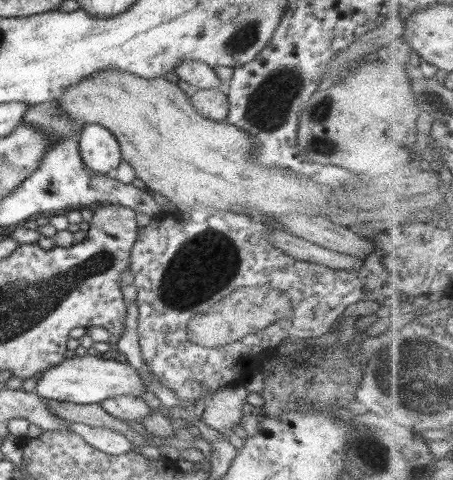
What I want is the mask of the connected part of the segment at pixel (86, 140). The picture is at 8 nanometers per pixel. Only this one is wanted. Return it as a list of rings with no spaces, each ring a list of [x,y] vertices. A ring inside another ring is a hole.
[[[95,124],[83,125],[78,138],[79,157],[88,170],[107,174],[119,164],[119,146],[107,129]]]

